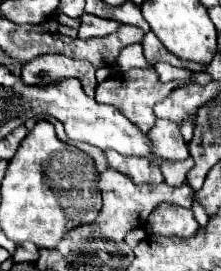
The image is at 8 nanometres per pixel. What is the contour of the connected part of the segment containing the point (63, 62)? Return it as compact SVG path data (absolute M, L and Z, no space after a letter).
M42 55L26 63L22 69L22 79L28 85L46 85L70 77L76 77L90 97L94 95L98 83L94 79L94 67L88 61L70 59L66 55Z

